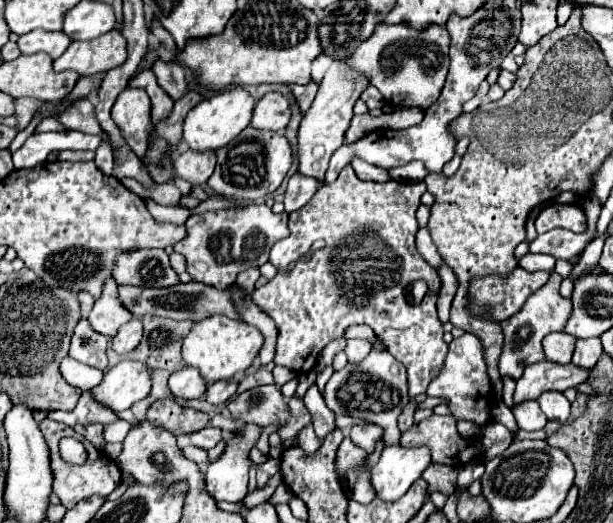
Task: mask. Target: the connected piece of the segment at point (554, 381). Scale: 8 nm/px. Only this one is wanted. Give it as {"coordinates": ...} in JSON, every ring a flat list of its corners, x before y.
{"coordinates":[[538,362,524,370,522,378,516,382,512,408,524,400,536,400,546,390,564,392,566,388,576,388,580,382,586,382,588,372,580,370,574,364,554,364,554,362]]}

